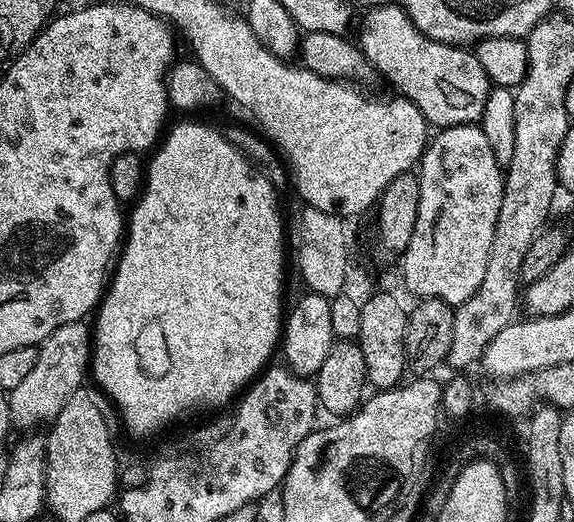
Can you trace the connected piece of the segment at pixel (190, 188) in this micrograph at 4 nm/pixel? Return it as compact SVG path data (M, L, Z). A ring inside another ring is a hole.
M178 123L172 127L165 132L160 146L153 152L154 160L151 163L149 160L145 168L144 190L133 204L134 212L131 215L129 212L128 234L125 236L116 270L109 280L108 290L97 308L98 324L95 322L92 327L92 379L93 375L95 379L93 382L110 399L116 408L116 415L118 411L119 417L122 418L123 425L138 439L160 434L165 427L180 422L185 415L194 415L197 411L214 413L225 408L222 407L225 403L233 404L243 388L253 383L271 362L270 354L273 351L275 354L284 331L282 262L286 257L288 259L288 247L284 242L282 215L278 212L279 192L270 184L268 177L264 177L262 170L255 167L238 148L227 141L221 130L205 127L202 123Z

